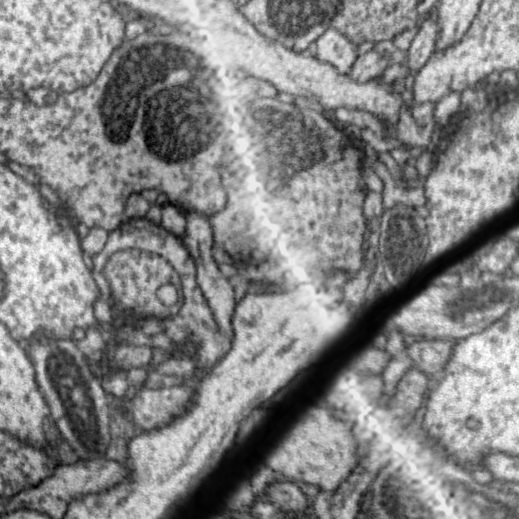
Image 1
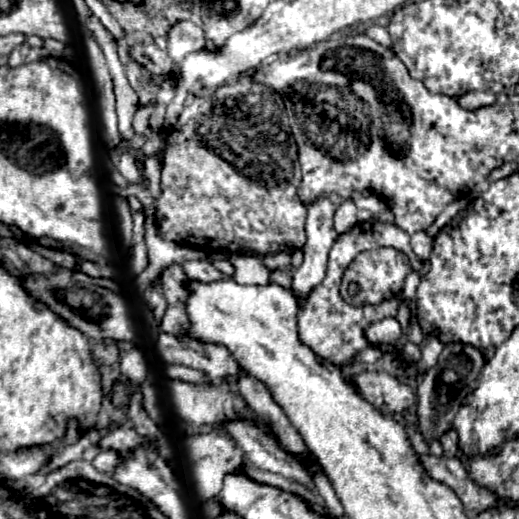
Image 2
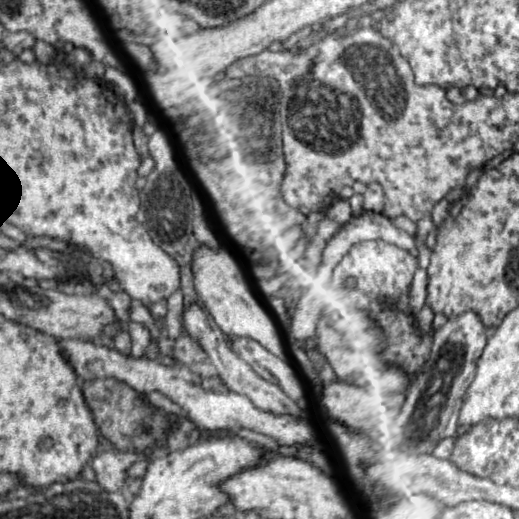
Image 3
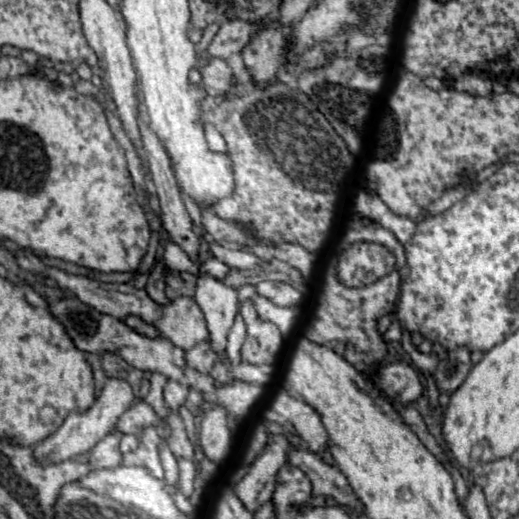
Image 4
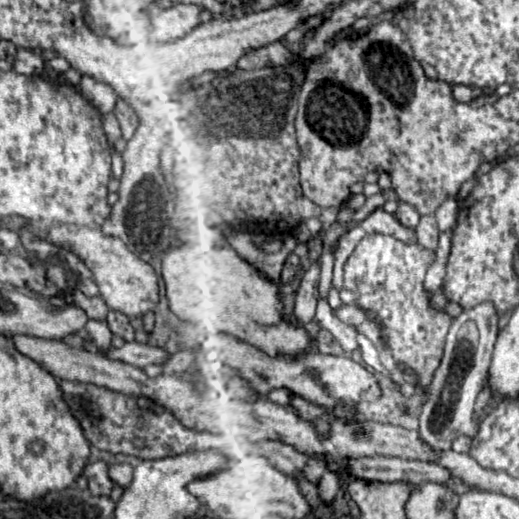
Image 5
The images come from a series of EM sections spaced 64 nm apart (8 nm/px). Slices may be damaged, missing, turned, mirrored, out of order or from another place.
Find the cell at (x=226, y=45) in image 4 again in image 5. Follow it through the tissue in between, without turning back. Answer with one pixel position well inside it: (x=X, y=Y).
(x=171, y=25)

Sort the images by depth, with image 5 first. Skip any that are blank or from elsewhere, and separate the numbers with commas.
5, 3, 1, 2, 4

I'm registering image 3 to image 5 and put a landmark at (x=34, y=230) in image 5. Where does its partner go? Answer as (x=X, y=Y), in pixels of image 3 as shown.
(x=54, y=221)

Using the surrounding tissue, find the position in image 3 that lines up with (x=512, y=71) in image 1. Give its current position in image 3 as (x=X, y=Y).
(x=53, y=45)

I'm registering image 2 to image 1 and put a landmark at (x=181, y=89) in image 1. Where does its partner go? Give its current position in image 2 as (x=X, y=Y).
(x=332, y=91)

